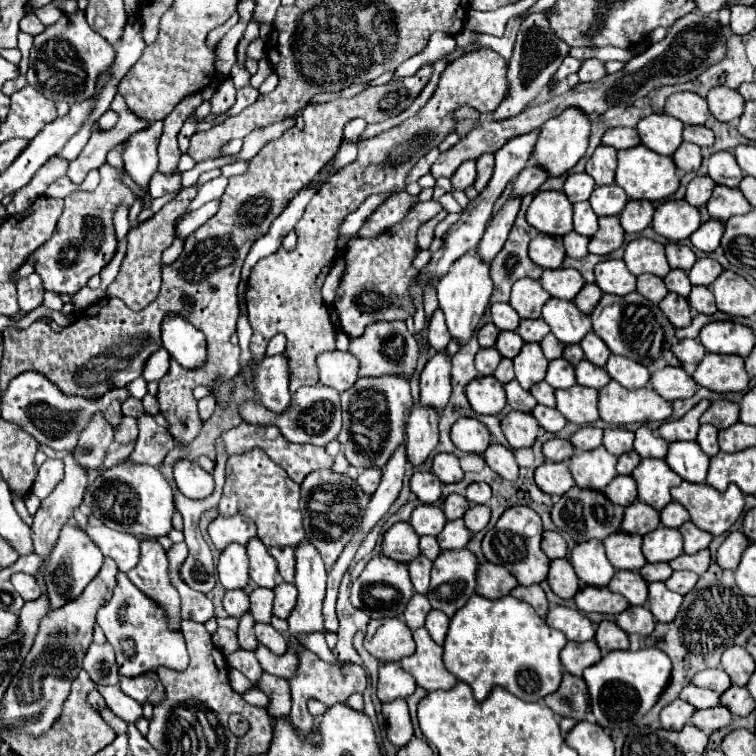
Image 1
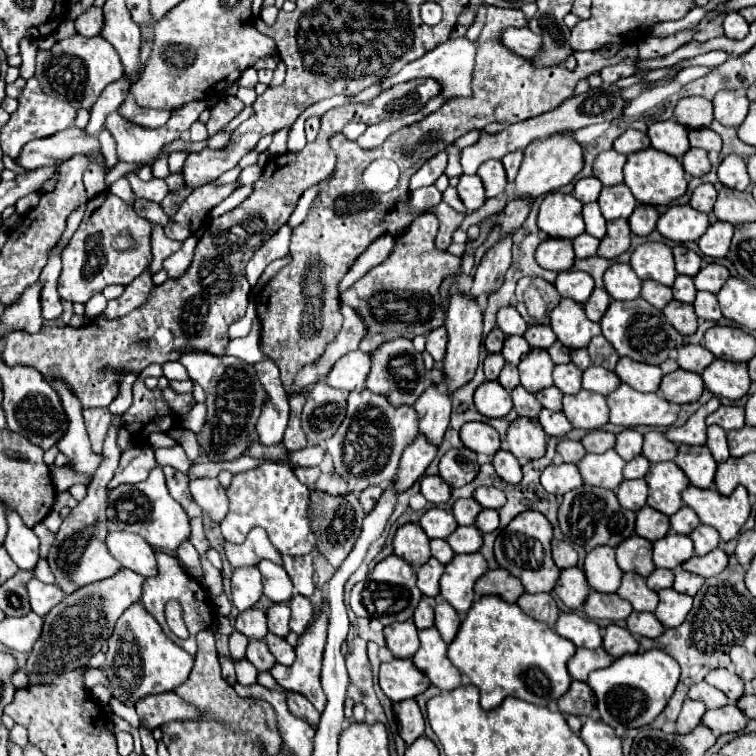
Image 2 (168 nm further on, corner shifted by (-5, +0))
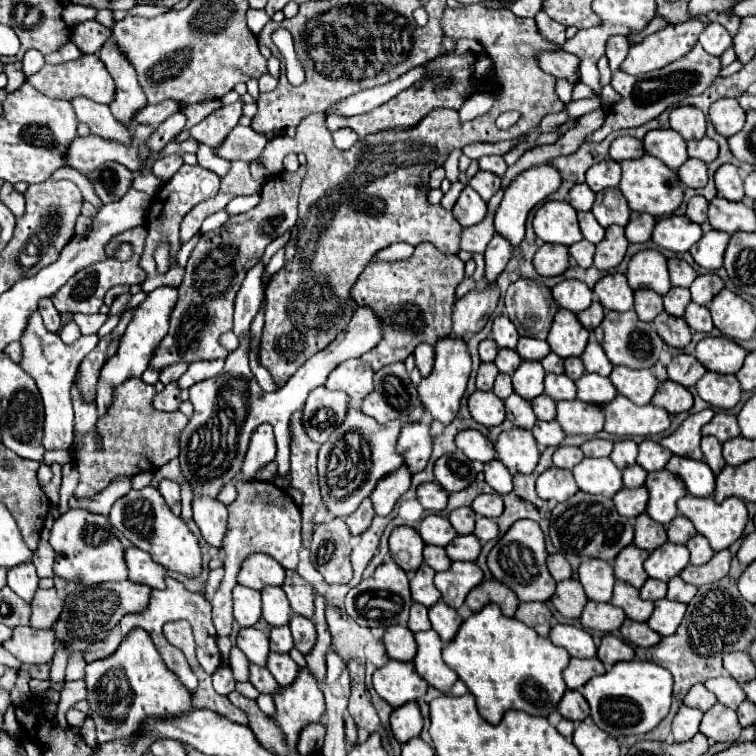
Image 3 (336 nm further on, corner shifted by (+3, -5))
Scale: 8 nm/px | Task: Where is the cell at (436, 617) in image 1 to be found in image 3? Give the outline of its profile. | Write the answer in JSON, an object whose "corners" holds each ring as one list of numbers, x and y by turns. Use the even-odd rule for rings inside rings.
{"corners":[[437,601,433,607,429,607,429,619,443,643,449,643,455,637,459,625,463,623,461,615,443,601]]}

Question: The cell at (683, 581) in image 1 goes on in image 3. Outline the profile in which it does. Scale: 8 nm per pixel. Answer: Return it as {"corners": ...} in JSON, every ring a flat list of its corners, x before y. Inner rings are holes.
{"corners":[[673,577,669,581,669,591,667,591,667,599,671,601,679,601,679,603,689,603,697,593,695,585,685,583,681,577]]}

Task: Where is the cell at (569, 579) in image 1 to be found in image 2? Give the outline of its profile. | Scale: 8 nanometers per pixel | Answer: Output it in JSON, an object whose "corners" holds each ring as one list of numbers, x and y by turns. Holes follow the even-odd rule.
{"corners":[[577,566,561,570,561,576,555,584,555,594,563,600,563,604,571,610,577,610,583,606,587,594,589,594,589,584,585,580,585,572]]}

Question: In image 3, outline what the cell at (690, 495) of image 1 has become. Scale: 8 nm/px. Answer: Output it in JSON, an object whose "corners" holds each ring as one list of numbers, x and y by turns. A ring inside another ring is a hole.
{"corners":[[685,495,679,503,679,513,693,521,695,529,709,541,713,551,723,551,735,543,747,525,747,507,739,497,729,497,721,505,713,497]]}

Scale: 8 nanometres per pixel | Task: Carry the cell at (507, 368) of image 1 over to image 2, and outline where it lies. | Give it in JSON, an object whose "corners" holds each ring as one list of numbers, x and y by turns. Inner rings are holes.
{"corners":[[505,364,505,366,503,366,503,372,499,374,499,382,501,382,507,390,519,386,519,372,517,372,517,366]]}

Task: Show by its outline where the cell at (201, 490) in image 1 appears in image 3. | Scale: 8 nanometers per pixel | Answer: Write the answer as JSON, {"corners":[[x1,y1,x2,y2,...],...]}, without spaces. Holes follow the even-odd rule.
{"corners":[[199,497,193,501,193,519,203,535,203,539,221,549,227,531,227,507,211,497]]}

